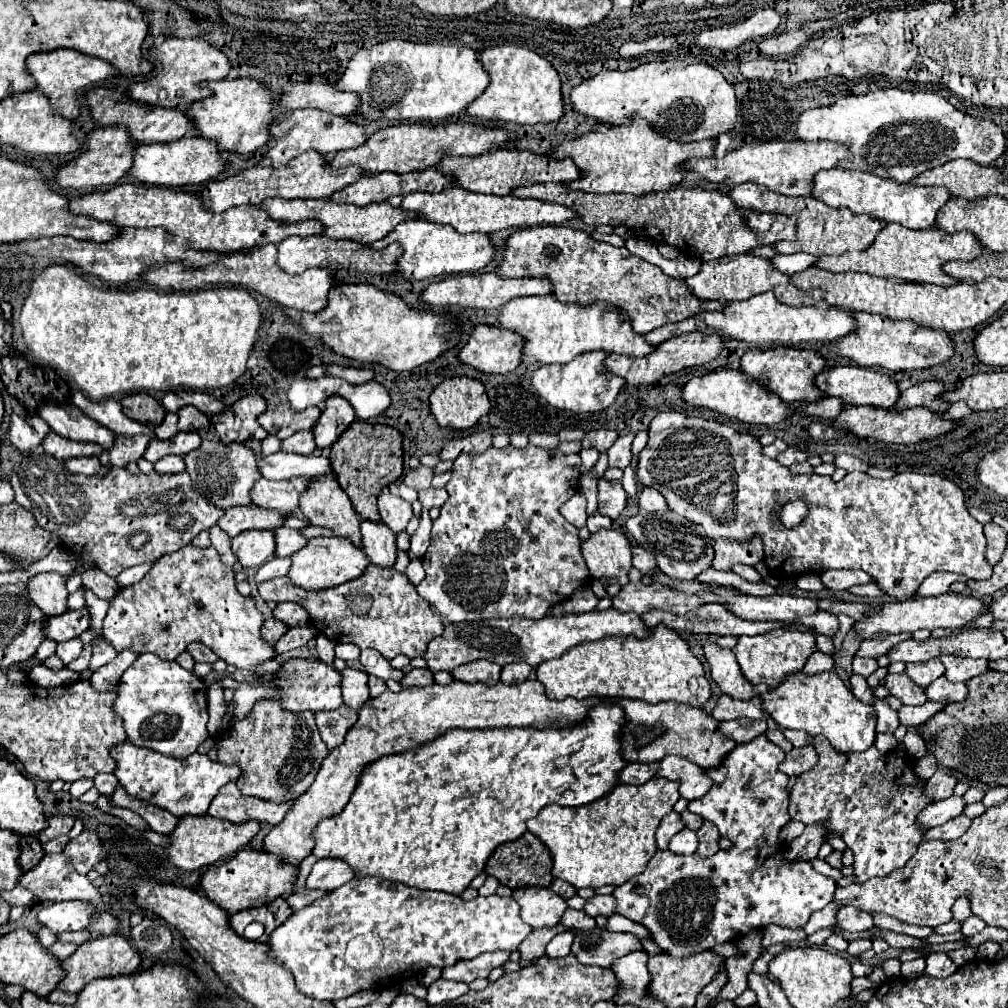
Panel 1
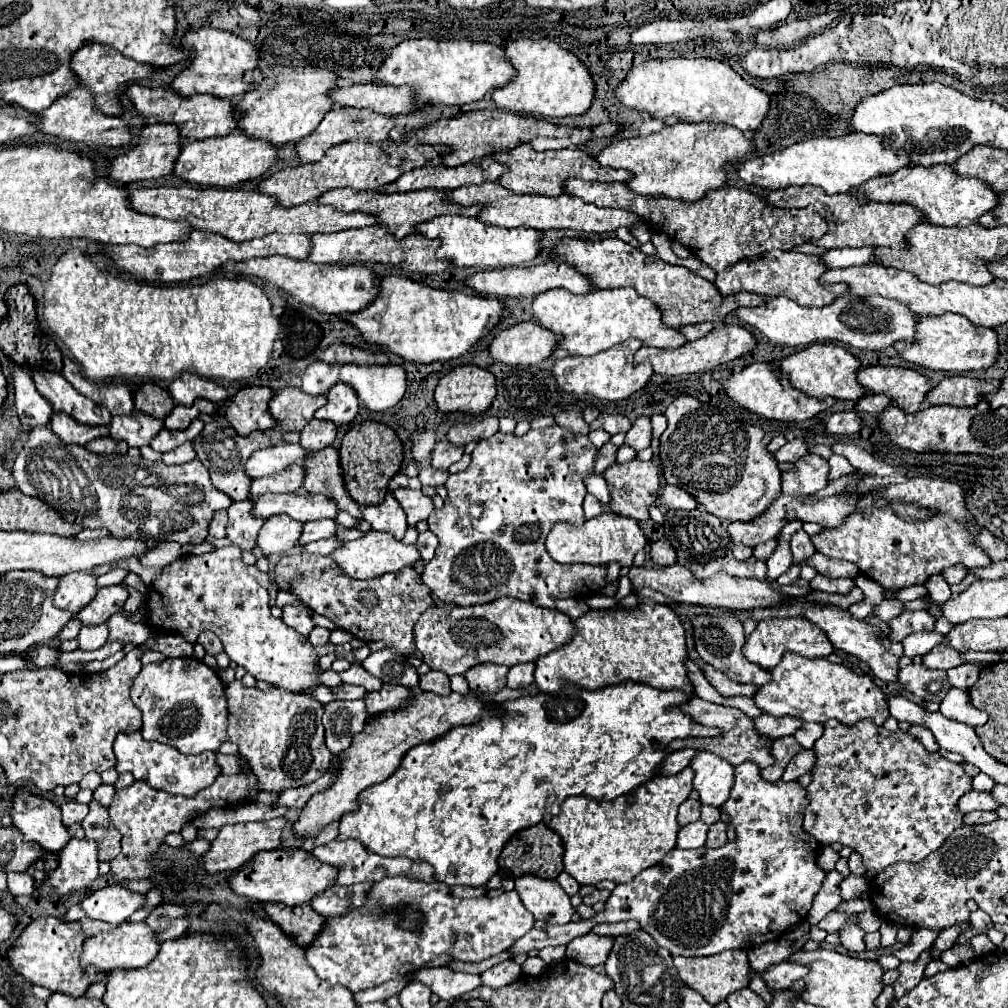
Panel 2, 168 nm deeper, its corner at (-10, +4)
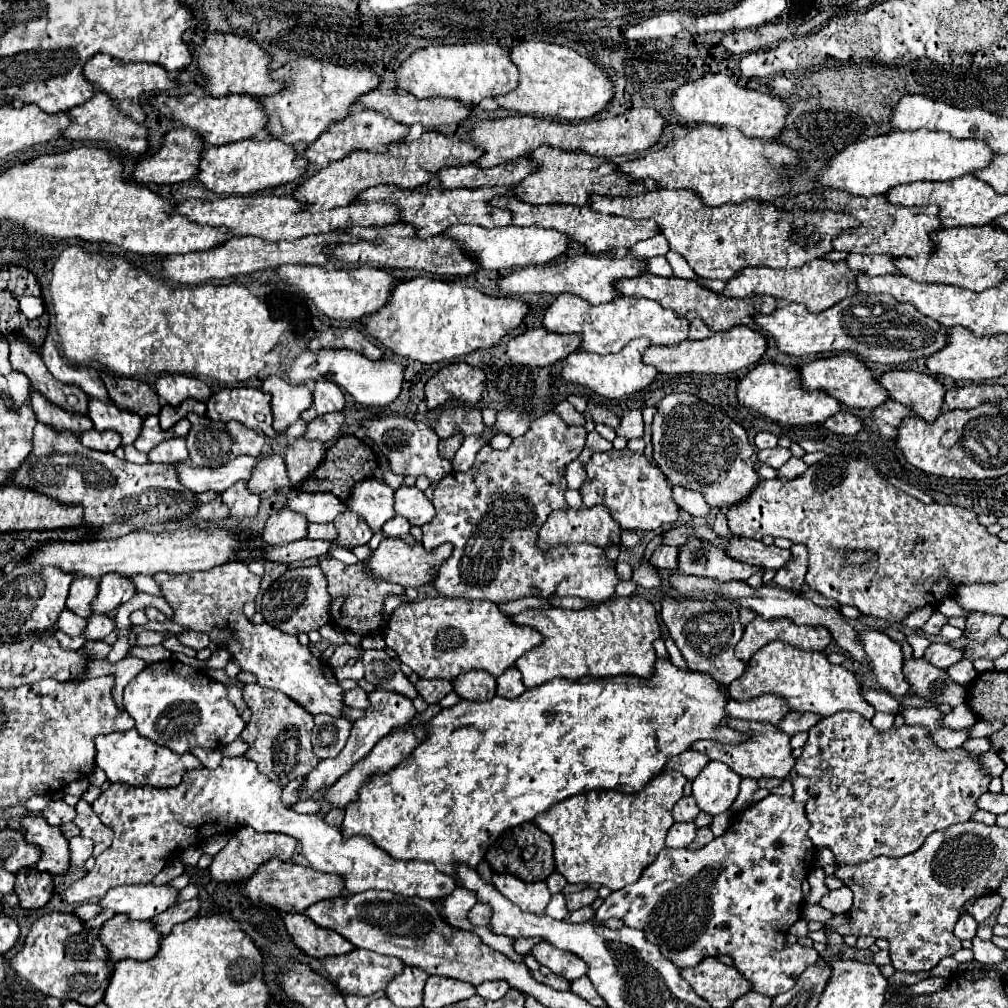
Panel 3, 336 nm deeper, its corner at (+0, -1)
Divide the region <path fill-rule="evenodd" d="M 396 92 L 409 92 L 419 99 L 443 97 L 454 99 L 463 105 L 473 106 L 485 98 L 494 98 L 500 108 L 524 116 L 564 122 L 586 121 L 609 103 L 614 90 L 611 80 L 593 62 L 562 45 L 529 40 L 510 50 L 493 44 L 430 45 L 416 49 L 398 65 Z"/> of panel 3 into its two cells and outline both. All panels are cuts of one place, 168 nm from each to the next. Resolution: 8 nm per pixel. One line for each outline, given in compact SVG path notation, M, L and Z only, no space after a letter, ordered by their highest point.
M529 40L510 48L510 58L517 67L520 76L517 88L512 89L506 95L494 97L500 108L514 111L524 116L577 123L577 121L586 121L596 113L599 113L599 111L602 111L613 97L613 85L607 74L599 67L596 67L590 59L583 57L582 54L576 53L569 47Z
M439 44L419 48L404 59L395 71L396 92L409 92L419 99L449 98L467 106L477 105L488 97L510 93L512 89L517 88L519 76L517 67L511 61L510 50L493 44Z

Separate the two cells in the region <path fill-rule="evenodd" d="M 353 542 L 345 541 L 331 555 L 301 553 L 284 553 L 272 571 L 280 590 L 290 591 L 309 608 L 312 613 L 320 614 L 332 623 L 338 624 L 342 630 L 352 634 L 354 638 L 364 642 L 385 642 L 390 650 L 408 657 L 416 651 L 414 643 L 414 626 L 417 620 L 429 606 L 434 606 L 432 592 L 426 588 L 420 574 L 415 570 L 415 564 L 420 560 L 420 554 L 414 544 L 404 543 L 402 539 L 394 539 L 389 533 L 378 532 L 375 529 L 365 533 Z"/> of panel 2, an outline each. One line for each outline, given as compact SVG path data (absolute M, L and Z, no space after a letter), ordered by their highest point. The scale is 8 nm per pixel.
M375 529L365 533L353 542L345 541L341 548L331 554L334 563L342 568L345 575L356 580L377 579L383 574L398 572L403 568L415 567L420 560L420 554L414 544L404 543L402 539L394 539L389 533L378 532Z
M284 553L272 571L280 590L290 591L309 608L354 638L364 642L385 642L390 650L408 657L416 651L414 626L429 606L434 606L432 592L426 588L415 567L390 572L377 579L356 580L345 575L331 555Z

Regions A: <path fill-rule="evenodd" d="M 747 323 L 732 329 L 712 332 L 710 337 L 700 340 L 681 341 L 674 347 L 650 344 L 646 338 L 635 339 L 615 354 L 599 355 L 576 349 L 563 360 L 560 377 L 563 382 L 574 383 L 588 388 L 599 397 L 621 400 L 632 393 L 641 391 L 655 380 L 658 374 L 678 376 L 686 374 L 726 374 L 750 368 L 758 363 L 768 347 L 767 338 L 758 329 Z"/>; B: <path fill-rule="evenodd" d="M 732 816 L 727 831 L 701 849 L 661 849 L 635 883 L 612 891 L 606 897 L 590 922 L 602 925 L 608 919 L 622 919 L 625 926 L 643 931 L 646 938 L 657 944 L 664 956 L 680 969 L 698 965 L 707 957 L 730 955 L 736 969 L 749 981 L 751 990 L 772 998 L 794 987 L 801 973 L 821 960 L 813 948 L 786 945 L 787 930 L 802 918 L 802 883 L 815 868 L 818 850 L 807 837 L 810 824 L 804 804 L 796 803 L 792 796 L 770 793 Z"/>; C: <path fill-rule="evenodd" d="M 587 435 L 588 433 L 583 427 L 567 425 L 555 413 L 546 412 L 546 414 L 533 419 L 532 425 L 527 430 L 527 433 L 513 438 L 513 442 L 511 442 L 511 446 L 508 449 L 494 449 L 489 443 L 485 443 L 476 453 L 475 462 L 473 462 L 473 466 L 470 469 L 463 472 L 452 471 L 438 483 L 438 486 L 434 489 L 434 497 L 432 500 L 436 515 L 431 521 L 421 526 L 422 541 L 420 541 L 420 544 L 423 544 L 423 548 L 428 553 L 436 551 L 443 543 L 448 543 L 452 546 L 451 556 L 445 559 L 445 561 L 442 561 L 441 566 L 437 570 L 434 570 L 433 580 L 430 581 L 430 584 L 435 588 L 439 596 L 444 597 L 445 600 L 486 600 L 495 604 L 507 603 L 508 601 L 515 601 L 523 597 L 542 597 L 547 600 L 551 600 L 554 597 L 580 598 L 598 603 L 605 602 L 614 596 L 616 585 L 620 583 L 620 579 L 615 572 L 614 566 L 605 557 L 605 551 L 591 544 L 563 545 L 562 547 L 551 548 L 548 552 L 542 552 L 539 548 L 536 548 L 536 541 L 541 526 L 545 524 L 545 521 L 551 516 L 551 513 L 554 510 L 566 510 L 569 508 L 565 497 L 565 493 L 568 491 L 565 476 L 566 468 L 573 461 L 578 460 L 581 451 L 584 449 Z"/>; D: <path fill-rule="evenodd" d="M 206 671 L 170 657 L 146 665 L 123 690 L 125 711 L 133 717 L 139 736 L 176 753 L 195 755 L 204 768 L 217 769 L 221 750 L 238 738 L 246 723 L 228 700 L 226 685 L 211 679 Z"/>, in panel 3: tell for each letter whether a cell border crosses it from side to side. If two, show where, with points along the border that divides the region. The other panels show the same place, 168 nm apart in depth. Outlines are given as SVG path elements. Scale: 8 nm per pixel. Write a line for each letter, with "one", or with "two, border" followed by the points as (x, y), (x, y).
A: two, border (650, 344), (644, 350), (641, 359), (646, 364), (651, 365), (658, 373)
B: one
C: one
D: two, border (220, 750), (217, 748), (203, 749), (197, 747), (192, 753)

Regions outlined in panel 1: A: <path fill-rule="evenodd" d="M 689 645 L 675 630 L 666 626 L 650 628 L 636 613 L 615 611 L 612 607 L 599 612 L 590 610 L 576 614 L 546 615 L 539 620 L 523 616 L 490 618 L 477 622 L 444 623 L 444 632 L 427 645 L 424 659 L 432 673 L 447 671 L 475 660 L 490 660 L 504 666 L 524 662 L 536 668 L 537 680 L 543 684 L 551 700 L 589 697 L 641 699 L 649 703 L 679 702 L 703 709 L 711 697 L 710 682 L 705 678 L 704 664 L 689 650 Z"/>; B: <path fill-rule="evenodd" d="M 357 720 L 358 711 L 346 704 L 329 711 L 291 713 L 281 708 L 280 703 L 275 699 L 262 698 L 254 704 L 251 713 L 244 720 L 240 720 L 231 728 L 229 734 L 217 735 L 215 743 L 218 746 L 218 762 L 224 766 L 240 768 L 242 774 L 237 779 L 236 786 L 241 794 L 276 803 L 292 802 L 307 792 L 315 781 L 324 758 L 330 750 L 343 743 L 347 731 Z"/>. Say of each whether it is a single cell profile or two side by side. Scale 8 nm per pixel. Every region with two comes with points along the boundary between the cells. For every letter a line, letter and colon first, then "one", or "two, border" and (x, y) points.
A: two, border (652, 629), (644, 638), (609, 635), (595, 641), (584, 641), (535, 667)
B: two, border (314, 713), (319, 735), (329, 750)

